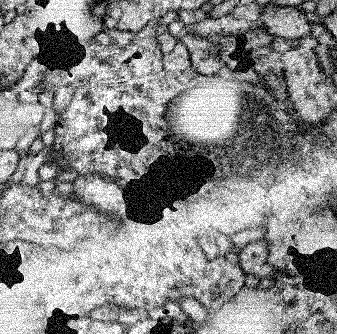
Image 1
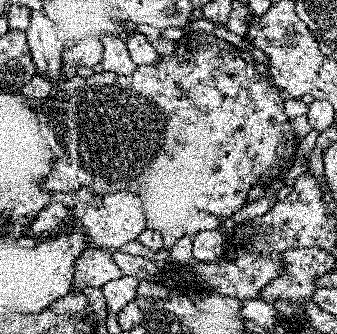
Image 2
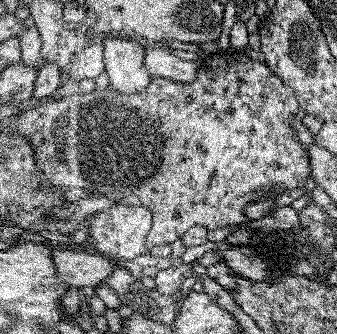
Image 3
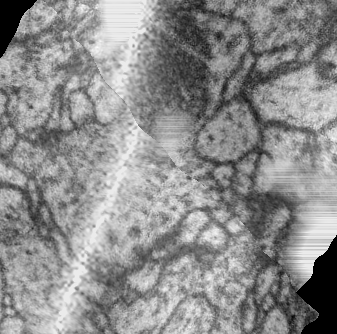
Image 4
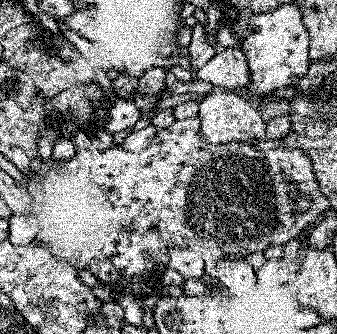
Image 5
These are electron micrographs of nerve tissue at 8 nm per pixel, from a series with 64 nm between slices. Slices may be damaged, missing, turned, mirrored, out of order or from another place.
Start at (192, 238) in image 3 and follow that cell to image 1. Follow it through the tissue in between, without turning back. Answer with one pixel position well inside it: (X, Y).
(106, 196)

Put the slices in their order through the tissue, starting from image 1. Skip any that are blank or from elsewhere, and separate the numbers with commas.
1, 4, 2, 5, 3

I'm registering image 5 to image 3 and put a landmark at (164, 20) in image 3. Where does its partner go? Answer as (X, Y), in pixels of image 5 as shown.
(197, 306)

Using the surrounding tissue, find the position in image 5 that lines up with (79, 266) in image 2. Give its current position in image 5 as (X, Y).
(242, 71)

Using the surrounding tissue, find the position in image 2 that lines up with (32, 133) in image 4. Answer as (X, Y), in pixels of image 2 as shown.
(190, 19)

